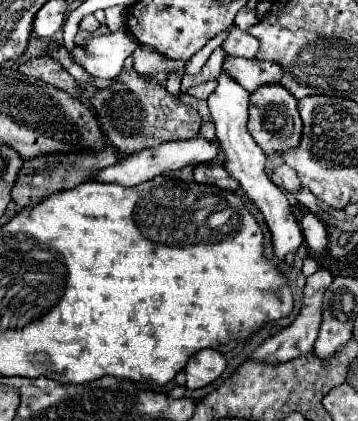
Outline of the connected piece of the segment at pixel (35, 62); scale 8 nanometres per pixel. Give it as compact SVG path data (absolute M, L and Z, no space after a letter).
M37 57L37 59L29 59L27 63L21 65L19 69L25 75L33 75L37 79L43 79L45 83L51 83L53 87L59 87L71 95L79 95L79 87L77 81L61 67L59 61L51 59L51 57Z

